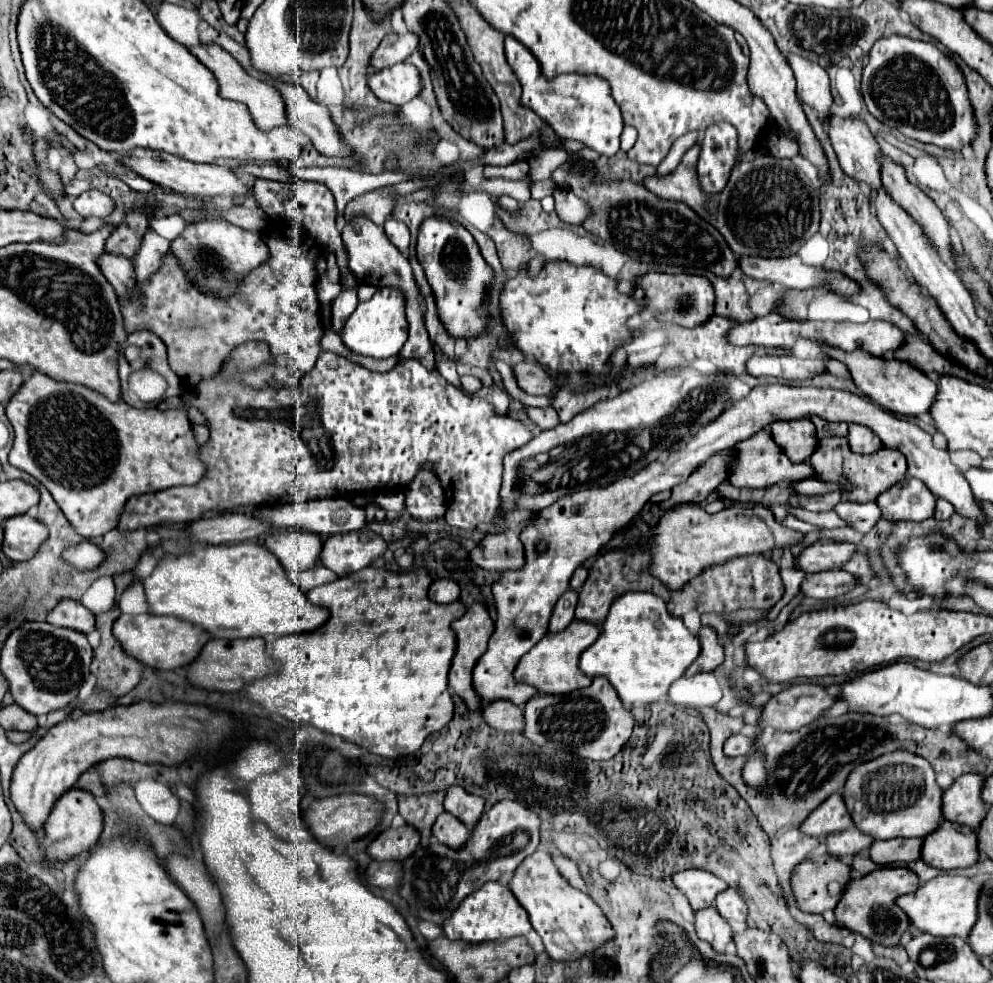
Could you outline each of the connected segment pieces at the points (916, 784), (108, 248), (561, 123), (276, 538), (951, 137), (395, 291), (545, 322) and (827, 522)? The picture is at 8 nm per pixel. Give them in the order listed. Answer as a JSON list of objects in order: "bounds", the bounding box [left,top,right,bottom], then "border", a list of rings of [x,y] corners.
[{"bounds":[843,750,941,840],"border":[[[897,750],[853,768],[843,786],[843,800],[855,826],[875,840],[923,838],[941,820],[941,792],[925,758]]]},{"bounds":[105,210,149,260],"border":[[[137,210],[127,212],[127,218],[111,232],[109,240],[105,242],[105,252],[135,260],[135,254],[143,242],[147,228],[149,228],[149,220],[143,212]]]},{"bounds":[505,34,625,158],"border":[[[511,34],[505,36],[505,56],[509,66],[521,80],[525,106],[533,108],[533,112],[537,112],[537,116],[541,116],[555,130],[557,136],[577,140],[607,158],[617,154],[619,136],[625,124],[623,124],[621,110],[613,102],[609,94],[609,84],[605,80],[597,76],[573,76],[573,74],[545,80],[541,76],[541,66],[537,64],[535,56]]]},{"bounds":[263,528,323,572],"border":[[[293,528],[269,534],[263,546],[275,554],[287,572],[301,572],[317,564],[323,540],[313,532]]]},{"bounds":[861,36,977,152],"border":[[[887,36],[885,40],[877,40],[877,44],[873,44],[869,52],[869,60],[863,70],[861,94],[865,98],[867,110],[877,120],[881,120],[891,128],[897,128],[901,134],[917,142],[927,142],[953,152],[961,152],[961,148],[969,146],[977,136],[975,110],[969,102],[969,92],[967,92],[963,72],[959,70],[953,58],[939,52],[929,42],[921,42],[905,36]]]},{"bounds":[341,288,407,358],"border":[[[377,288],[375,296],[367,302],[359,302],[355,312],[345,320],[341,328],[341,342],[355,354],[371,358],[389,358],[401,350],[407,340],[405,298],[399,288]]]},{"bounds":[501,260,643,390],"border":[[[549,260],[543,264],[541,272],[531,278],[521,266],[517,274],[505,284],[501,294],[501,314],[509,332],[527,356],[533,356],[539,364],[551,368],[553,372],[569,372],[573,380],[573,390],[581,390],[581,372],[605,372],[609,370],[607,360],[615,346],[631,336],[625,326],[627,318],[641,312],[643,304],[633,300],[631,294],[621,294],[617,290],[617,280],[605,276],[593,266],[575,266],[563,260]]]},{"bounds":[789,508,845,528],"border":[[[789,508],[789,514],[797,516],[803,522],[813,524],[813,526],[819,526],[819,528],[841,528],[841,526],[845,526],[845,522],[841,522],[833,510],[831,512],[809,512],[803,508]]]}]

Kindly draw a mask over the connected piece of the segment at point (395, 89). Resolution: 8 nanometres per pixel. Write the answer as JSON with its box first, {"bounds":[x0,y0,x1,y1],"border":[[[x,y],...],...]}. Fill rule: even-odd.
{"bounds":[369,64,421,106],"border":[[[411,64],[383,68],[369,76],[369,86],[383,102],[403,106],[421,94],[421,76]]]}

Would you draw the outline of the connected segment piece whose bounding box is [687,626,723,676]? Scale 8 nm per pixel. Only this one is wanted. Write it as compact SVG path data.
M701 626L699 642L701 642L701 654L687 668L689 676L697 674L697 672L715 670L723 662L723 646L719 644L719 636L717 636L717 632L711 626Z

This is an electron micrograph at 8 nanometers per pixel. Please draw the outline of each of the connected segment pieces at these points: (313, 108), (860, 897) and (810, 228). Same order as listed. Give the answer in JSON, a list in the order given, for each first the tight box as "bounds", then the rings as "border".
[{"bounds":[271,80,349,156],"border":[[[271,80],[273,86],[285,96],[287,114],[291,124],[309,136],[313,146],[325,156],[347,156],[349,148],[341,140],[335,124],[329,118],[329,110],[325,106],[315,104],[301,86]]]},{"bounds":[835,866,919,946],"border":[[[895,866],[877,868],[861,878],[851,878],[843,890],[839,904],[835,906],[835,918],[841,926],[849,928],[855,934],[865,936],[867,940],[881,942],[883,946],[895,946],[899,944],[901,934],[911,926],[907,916],[895,906],[895,898],[917,890],[917,884],[919,880],[915,872],[911,872],[909,868]]]},{"bounds":[645,142,819,258],"border":[[[699,142],[685,152],[681,164],[675,168],[675,172],[671,176],[665,176],[665,178],[651,176],[645,180],[645,186],[663,200],[689,204],[689,208],[693,208],[703,220],[713,224],[725,236],[725,240],[729,242],[733,252],[737,252],[737,256],[763,256],[763,258],[791,256],[791,254],[797,254],[799,248],[819,230],[819,190],[817,190],[817,184],[813,184],[805,176],[805,172],[793,164],[793,160],[775,158],[771,154],[743,160],[731,172],[727,186],[717,194],[703,192],[703,188],[699,184],[699,174],[697,174],[697,160],[699,160]]]}]

